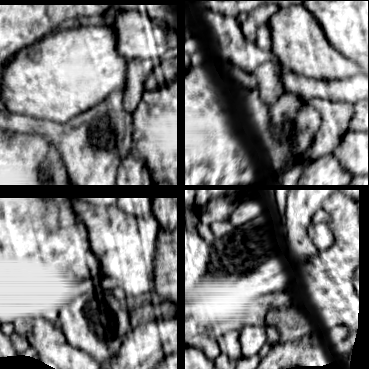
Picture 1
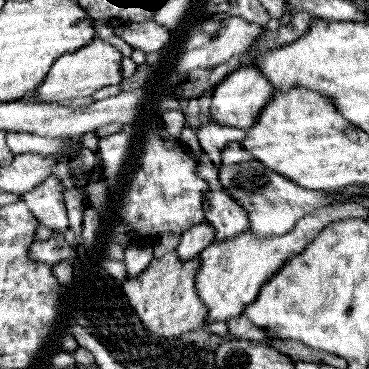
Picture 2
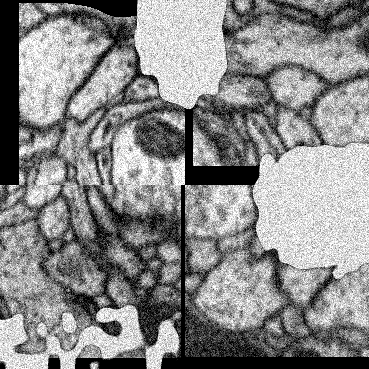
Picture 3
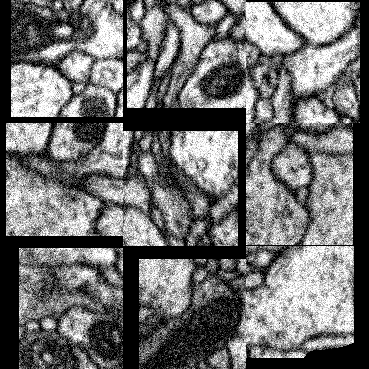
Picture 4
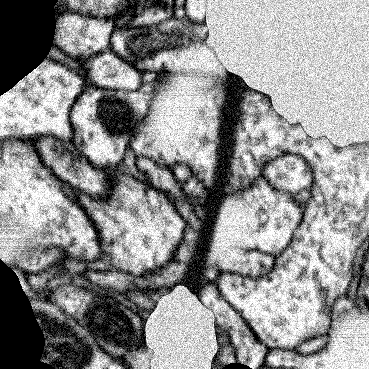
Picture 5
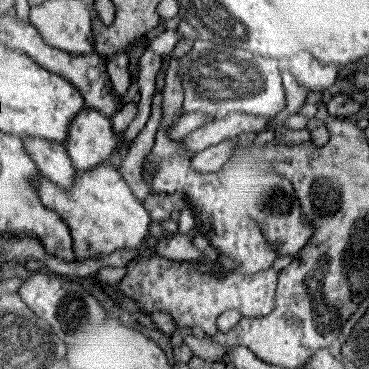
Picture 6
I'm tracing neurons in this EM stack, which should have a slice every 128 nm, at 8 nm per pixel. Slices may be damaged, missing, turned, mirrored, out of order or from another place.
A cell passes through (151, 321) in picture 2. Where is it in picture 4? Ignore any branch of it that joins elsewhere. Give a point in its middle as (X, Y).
(158, 265)

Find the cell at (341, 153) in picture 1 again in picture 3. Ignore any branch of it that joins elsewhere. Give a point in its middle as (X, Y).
(44, 189)

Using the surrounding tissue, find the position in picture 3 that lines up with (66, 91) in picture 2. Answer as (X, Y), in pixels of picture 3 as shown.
(79, 115)

